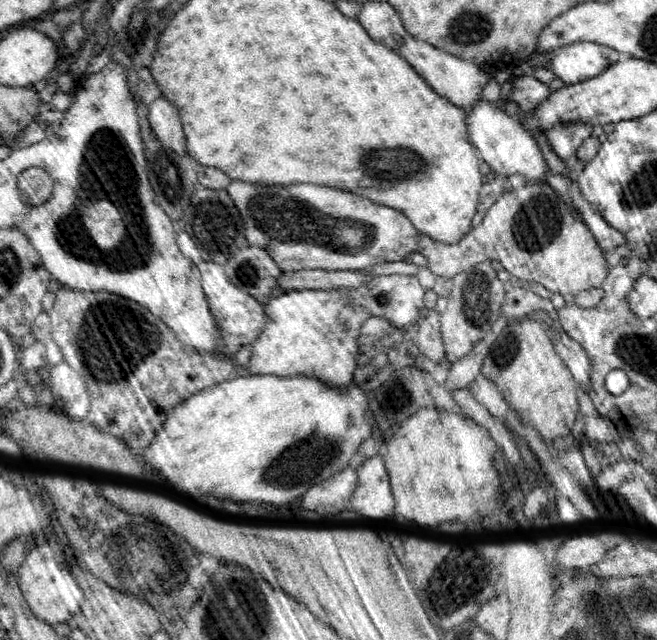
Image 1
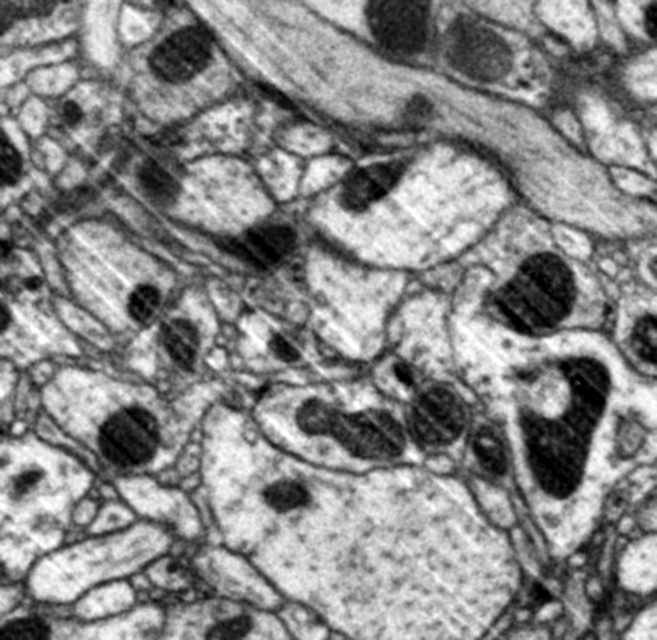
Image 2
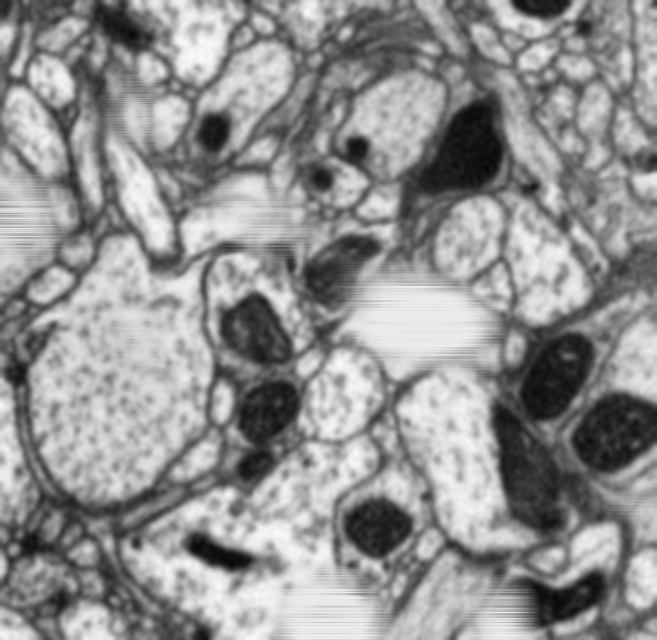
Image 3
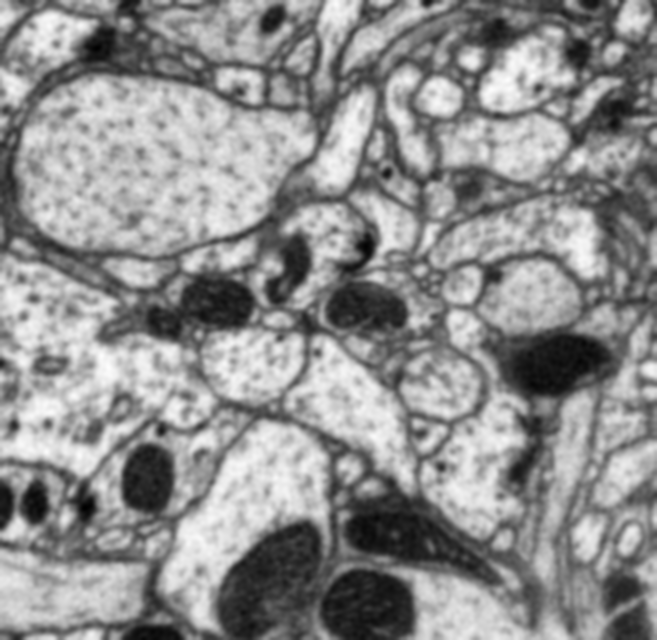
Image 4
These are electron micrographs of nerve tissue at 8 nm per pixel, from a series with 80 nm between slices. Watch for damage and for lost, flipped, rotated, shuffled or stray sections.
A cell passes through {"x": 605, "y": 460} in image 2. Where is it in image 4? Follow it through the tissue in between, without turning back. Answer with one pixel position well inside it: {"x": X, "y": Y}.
{"x": 44, "y": 312}

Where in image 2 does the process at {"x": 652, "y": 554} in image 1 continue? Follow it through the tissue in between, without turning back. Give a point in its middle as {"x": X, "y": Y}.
{"x": 0, "y": 74}

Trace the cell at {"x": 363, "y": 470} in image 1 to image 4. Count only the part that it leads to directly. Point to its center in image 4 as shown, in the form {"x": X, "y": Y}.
{"x": 425, "y": 434}

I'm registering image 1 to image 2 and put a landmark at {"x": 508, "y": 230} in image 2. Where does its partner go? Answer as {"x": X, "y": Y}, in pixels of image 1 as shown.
{"x": 138, "y": 412}

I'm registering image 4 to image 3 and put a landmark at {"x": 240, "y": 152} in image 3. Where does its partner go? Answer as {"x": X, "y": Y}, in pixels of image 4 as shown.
{"x": 445, "y": 181}

